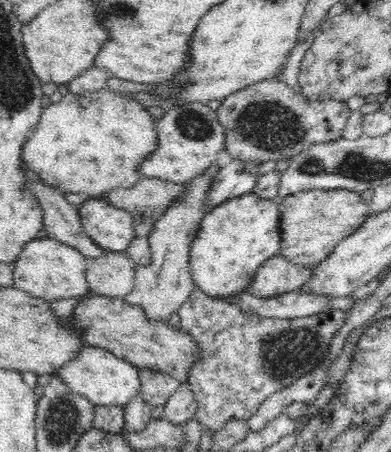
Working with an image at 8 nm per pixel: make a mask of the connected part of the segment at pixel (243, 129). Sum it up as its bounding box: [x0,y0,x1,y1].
[216,79,352,165]

